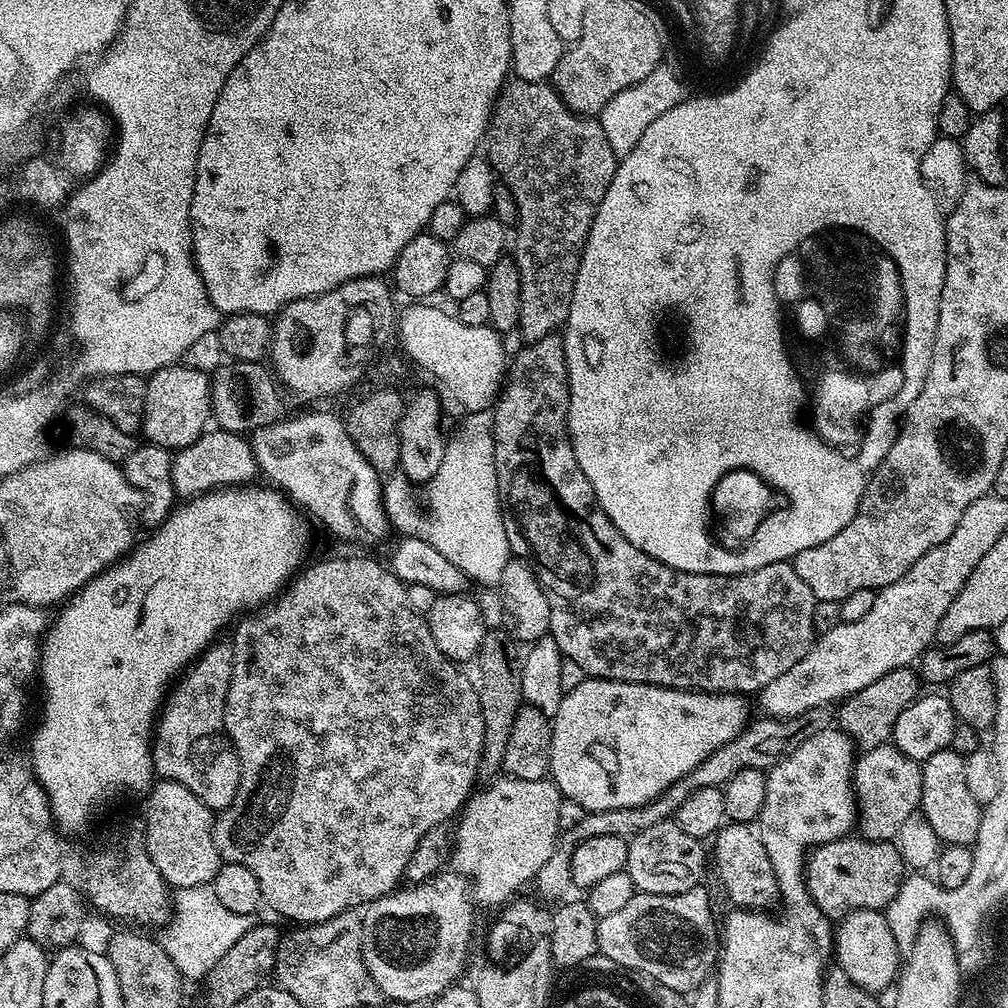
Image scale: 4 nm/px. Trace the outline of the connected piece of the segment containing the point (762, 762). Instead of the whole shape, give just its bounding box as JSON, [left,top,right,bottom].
[534,706,834,902]

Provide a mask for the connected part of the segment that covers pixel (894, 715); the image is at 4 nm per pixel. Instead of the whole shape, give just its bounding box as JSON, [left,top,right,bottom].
[836,668,922,751]

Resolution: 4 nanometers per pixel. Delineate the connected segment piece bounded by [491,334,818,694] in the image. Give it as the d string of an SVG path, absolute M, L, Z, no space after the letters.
M553 334L525 343L523 346L525 348L513 360L511 357L502 391L491 409L494 458L498 474L498 498L511 555L523 560L534 569L540 585L548 593L548 601L552 607L548 627L550 639L560 648L563 659L576 662L588 678L597 680L625 680L635 684L653 684L663 688L741 694L759 693L761 688L774 682L774 678L782 678L782 674L786 674L786 670L790 670L794 662L802 662L802 658L806 658L806 654L811 650L812 643L816 641L818 635L814 626L814 606L817 598L810 590L810 586L806 586L806 582L798 578L798 570L794 570L794 566L789 561L783 560L774 562L770 566L762 566L758 570L743 572L737 576L707 576L693 572L679 572L650 558L650 554L638 550L638 546L631 544L622 535L618 526L610 522L608 515L596 503L594 490L586 474L582 474L582 466L578 466L578 458L574 458L574 450L568 437L568 371L566 370L563 339Z

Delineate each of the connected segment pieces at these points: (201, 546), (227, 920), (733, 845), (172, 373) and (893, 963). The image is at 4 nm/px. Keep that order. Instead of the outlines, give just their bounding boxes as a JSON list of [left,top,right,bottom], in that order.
[[30,486,309,833],[158,884,257,981],[711,823,780,910],[142,362,212,450],[834,909,902,994]]

